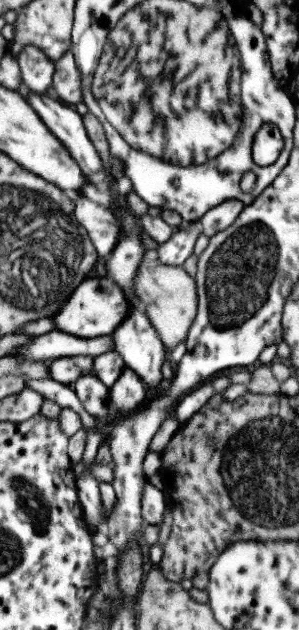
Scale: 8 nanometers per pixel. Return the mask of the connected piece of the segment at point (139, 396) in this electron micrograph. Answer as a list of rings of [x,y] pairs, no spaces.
[[[124,367],[122,375],[109,390],[113,409],[117,411],[135,411],[150,396],[140,376],[128,367]]]

